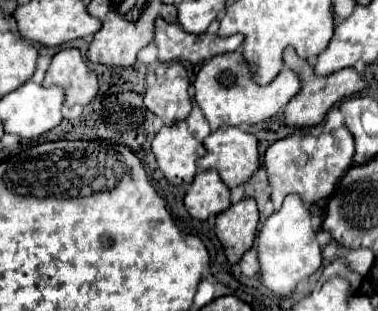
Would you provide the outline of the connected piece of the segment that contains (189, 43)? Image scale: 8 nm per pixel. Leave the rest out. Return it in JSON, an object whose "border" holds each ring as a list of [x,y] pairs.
{"border":[[[159,17],[155,21],[155,37],[159,49],[159,61],[207,61],[219,53],[229,53],[241,47],[243,35],[229,35],[219,37],[211,33],[191,35],[179,23],[167,23]]]}

